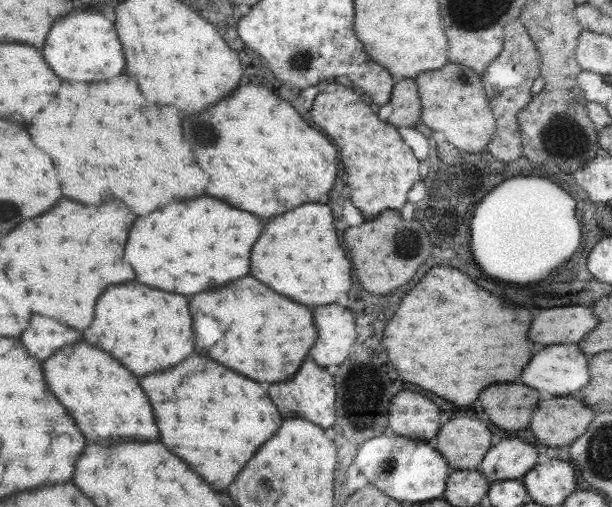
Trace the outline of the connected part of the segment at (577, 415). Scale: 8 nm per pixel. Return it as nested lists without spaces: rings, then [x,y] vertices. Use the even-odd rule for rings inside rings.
[[[556,396],[548,401],[540,401],[530,419],[530,429],[534,437],[548,447],[570,445],[570,439],[580,437],[594,413],[580,401],[570,397]]]

